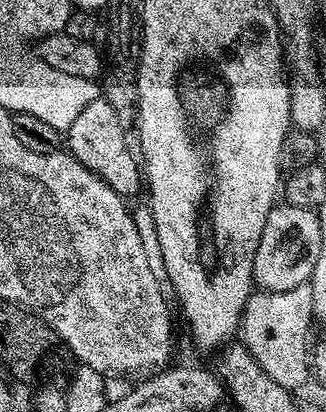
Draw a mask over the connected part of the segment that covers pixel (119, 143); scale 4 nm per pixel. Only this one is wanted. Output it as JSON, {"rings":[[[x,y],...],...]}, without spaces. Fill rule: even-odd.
{"rings":[[[103,96],[91,101],[89,107],[85,107],[85,111],[73,119],[71,126],[65,130],[65,145],[71,156],[76,157],[89,172],[99,176],[110,189],[117,191],[119,197],[132,199],[138,195],[139,189],[141,193],[144,188],[145,177],[136,154],[129,151],[121,119],[117,119],[117,111],[109,107]]]}

